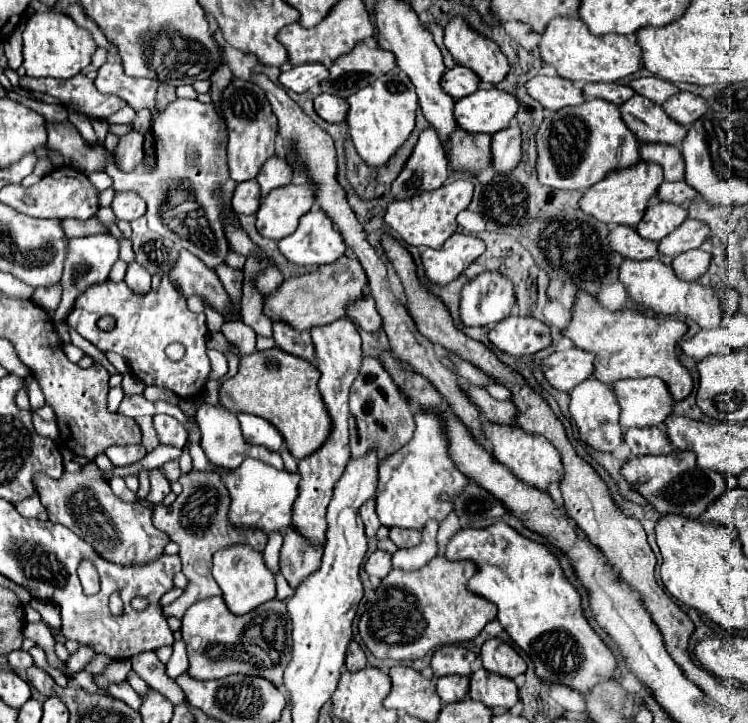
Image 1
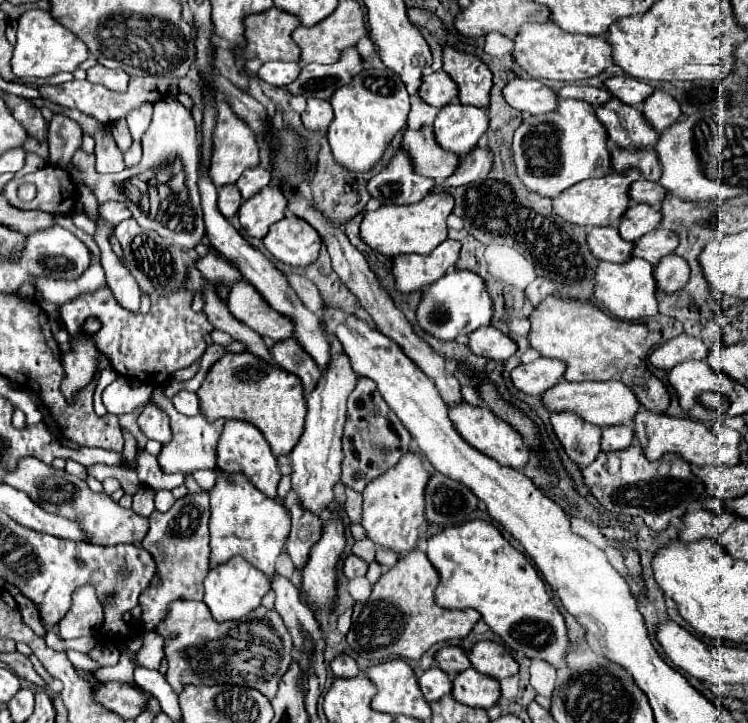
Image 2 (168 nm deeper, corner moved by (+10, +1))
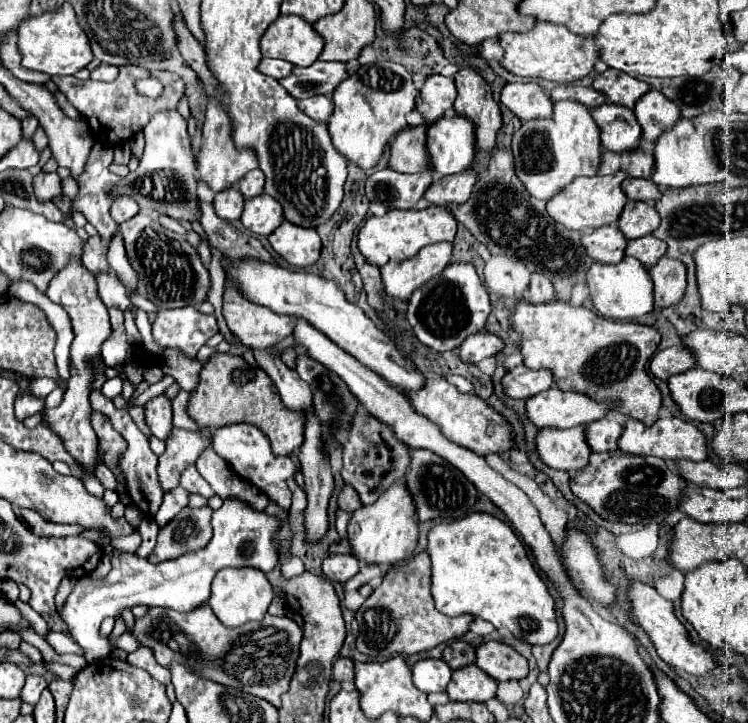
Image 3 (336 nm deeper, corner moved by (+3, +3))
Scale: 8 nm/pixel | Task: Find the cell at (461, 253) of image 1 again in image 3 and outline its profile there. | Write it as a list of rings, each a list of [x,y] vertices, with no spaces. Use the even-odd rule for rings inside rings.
[[[434,243],[424,247],[416,257],[400,261],[400,263],[388,263],[382,271],[382,281],[386,287],[386,293],[396,299],[410,299],[410,295],[424,285],[428,279],[440,275],[452,259],[452,243]]]

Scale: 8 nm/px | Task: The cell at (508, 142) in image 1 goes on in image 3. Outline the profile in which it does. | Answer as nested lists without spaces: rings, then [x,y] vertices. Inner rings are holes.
[[[466,169],[458,175],[446,175],[438,181],[434,181],[424,197],[432,205],[448,205],[448,203],[464,203],[468,199],[474,183],[478,181],[478,173],[472,169]]]

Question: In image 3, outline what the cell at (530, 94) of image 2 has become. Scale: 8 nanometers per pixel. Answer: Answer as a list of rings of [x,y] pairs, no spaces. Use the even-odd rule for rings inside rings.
[[[508,83],[502,89],[502,103],[522,121],[548,117],[554,111],[554,101],[538,83]]]

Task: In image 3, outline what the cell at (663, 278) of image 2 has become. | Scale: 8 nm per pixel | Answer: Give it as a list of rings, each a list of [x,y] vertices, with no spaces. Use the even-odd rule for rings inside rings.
[[[664,257],[650,267],[650,277],[654,281],[656,307],[670,307],[682,299],[686,289],[686,267],[682,261]]]

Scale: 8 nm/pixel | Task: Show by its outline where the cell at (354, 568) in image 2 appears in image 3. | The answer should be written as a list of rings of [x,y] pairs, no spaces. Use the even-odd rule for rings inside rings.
[[[330,555],[322,563],[322,569],[330,581],[346,583],[360,571],[360,561],[354,555]]]

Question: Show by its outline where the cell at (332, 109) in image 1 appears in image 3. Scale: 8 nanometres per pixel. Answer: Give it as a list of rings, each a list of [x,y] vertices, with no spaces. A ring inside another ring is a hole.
[[[316,95],[316,97],[310,97],[310,99],[304,99],[304,101],[298,101],[298,107],[308,115],[312,117],[314,121],[318,123],[326,123],[326,119],[330,119],[332,111],[334,111],[334,103],[330,97],[324,97],[324,95]]]

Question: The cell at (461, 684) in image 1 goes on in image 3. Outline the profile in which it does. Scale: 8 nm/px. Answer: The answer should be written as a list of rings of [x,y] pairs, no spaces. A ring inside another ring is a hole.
[[[422,659],[412,665],[414,685],[427,694],[428,702],[435,707],[449,702],[446,687],[452,671],[442,659]]]

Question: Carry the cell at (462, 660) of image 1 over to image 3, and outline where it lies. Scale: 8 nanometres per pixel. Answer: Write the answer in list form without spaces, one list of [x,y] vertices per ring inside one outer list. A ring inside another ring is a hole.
[[[454,641],[444,649],[444,661],[454,671],[462,669],[464,665],[470,665],[474,661],[474,657],[476,657],[474,647],[468,645],[466,641]]]

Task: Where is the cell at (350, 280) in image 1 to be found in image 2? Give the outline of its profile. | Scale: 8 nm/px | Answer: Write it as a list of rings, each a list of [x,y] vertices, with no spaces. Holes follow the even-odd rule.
[[[237,281],[227,297],[227,309],[231,315],[257,331],[261,337],[271,337],[273,341],[285,341],[293,335],[293,323],[281,313],[267,307],[267,301],[249,285],[249,281]]]

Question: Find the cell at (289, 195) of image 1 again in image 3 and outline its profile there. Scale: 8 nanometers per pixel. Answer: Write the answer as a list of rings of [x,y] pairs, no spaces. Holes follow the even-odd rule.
[[[262,193],[246,201],[240,221],[256,235],[270,235],[284,221],[284,211],[274,197]]]

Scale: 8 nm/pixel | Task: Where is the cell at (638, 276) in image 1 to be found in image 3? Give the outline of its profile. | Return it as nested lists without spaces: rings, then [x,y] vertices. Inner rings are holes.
[[[624,257],[616,265],[594,263],[588,269],[588,287],[596,311],[602,313],[604,317],[632,321],[654,309],[654,283],[650,279],[650,271],[634,257]]]

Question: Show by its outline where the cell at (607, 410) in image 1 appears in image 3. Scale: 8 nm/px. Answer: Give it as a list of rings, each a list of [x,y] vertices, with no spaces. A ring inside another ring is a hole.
[[[584,427],[542,429],[536,437],[536,445],[546,465],[568,473],[584,469],[592,455]]]

